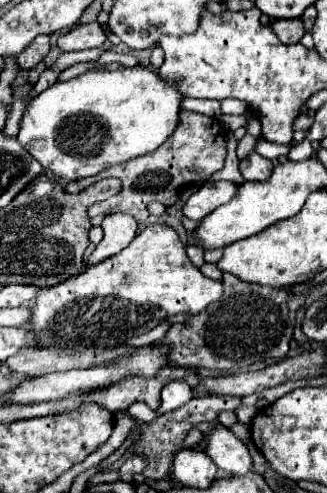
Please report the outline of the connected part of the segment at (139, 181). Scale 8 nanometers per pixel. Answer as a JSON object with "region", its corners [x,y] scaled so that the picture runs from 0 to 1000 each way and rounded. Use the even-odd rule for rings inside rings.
{"region":[[[557,223],[550,227],[550,252],[538,260],[538,268],[477,304],[440,316],[422,316],[410,325],[391,325],[379,333],[355,333],[343,341],[324,341],[318,349],[306,349],[306,357],[287,361],[257,361],[257,365],[232,365],[196,377],[202,389],[214,394],[239,394],[251,385],[263,385],[275,373],[318,365],[318,361],[367,361],[373,365],[373,385],[318,406],[318,410],[294,410],[269,422],[269,438],[287,442],[300,434],[324,438],[324,434],[349,434],[349,430],[373,430],[373,434],[398,434],[410,438],[428,454],[453,446],[453,410],[483,406],[502,418],[526,418],[538,414],[550,385],[575,373],[593,369],[624,369],[636,365],[661,345],[679,341],[685,320],[691,320],[691,268],[679,264],[673,247],[661,239],[606,231],[606,227],[581,227],[581,223]]]}

